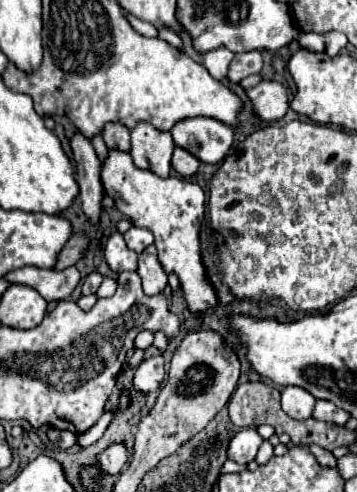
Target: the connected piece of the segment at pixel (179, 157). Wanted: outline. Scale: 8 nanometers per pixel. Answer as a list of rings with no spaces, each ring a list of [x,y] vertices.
[[[179,146],[173,150],[173,158],[171,158],[171,166],[177,174],[181,174],[183,178],[191,178],[197,172],[197,158],[193,158],[187,150],[181,150]]]

